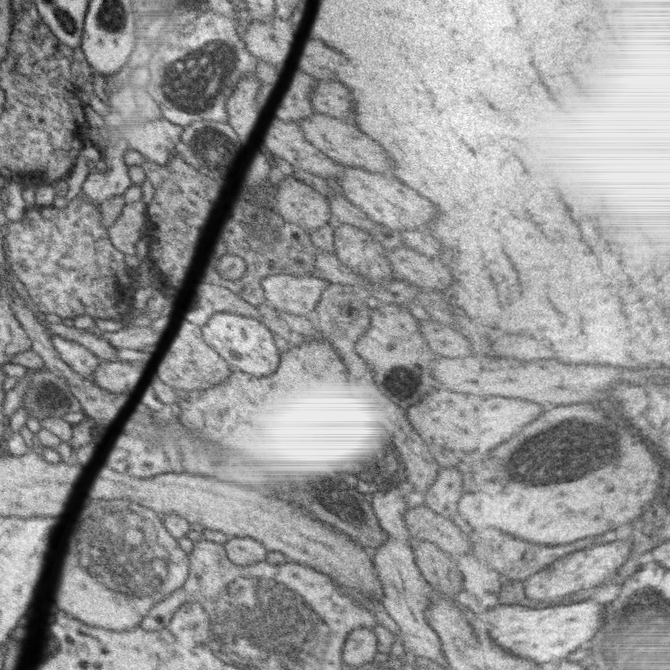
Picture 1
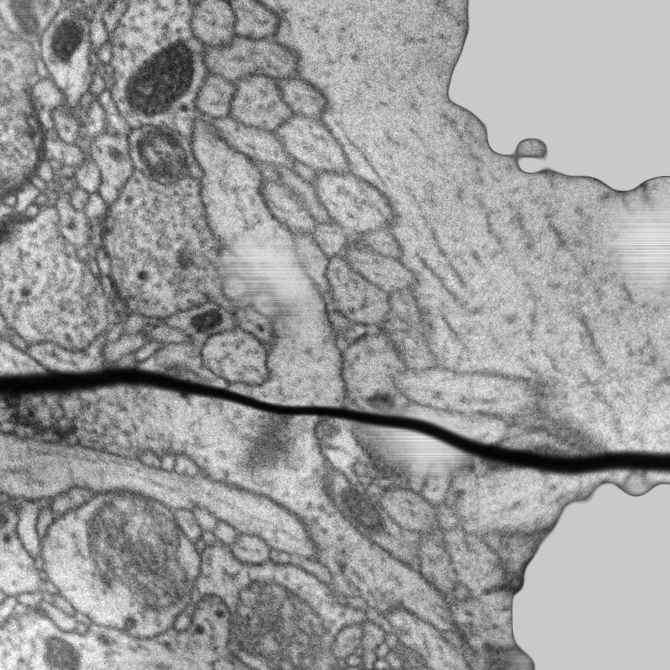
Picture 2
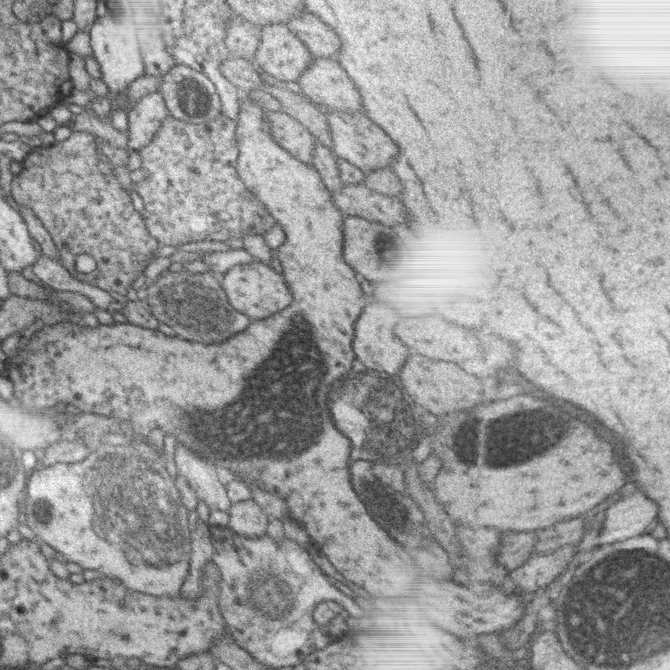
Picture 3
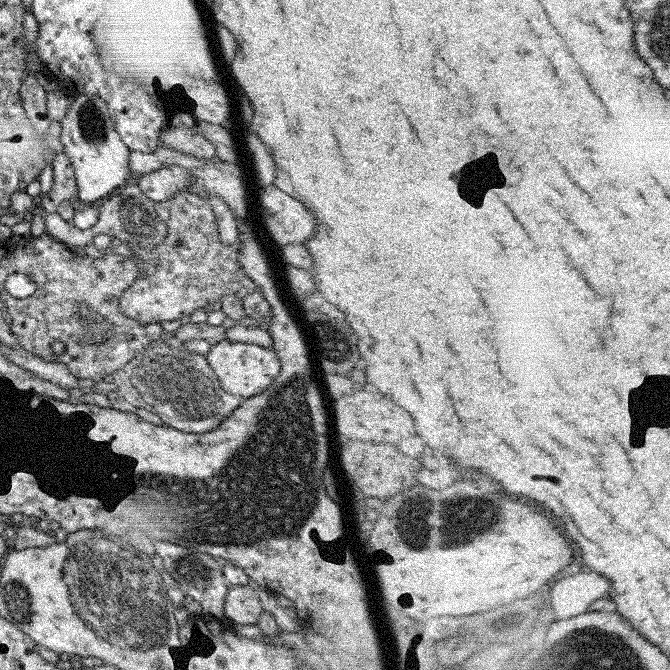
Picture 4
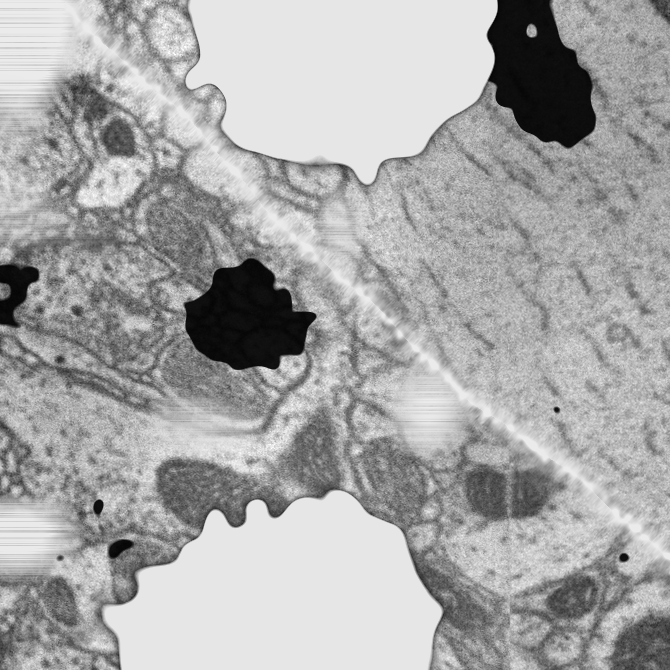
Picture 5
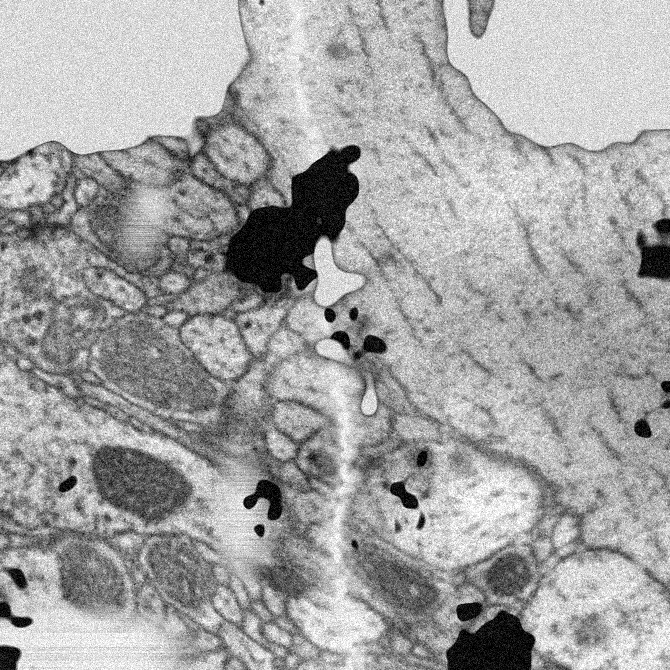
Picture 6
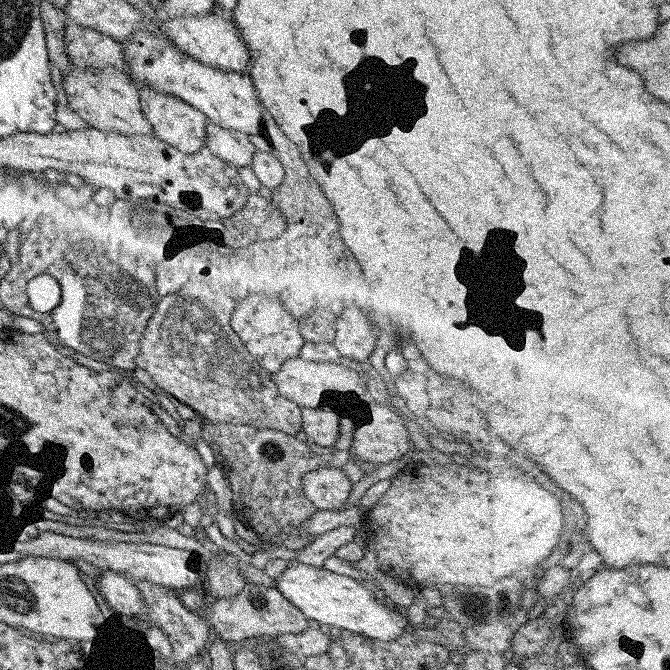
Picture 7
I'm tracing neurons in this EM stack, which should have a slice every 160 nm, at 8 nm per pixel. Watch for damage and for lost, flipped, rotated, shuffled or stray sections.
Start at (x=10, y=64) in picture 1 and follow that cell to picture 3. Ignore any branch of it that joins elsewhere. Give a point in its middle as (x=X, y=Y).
(x=18, y=70)

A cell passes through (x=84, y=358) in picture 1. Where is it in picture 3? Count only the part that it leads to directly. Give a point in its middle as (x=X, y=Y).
(x=9, y=231)

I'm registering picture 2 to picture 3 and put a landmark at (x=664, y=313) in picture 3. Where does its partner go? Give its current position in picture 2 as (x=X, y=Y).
(x=643, y=339)

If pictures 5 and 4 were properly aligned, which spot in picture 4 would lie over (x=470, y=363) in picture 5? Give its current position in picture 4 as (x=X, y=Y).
(x=419, y=399)

